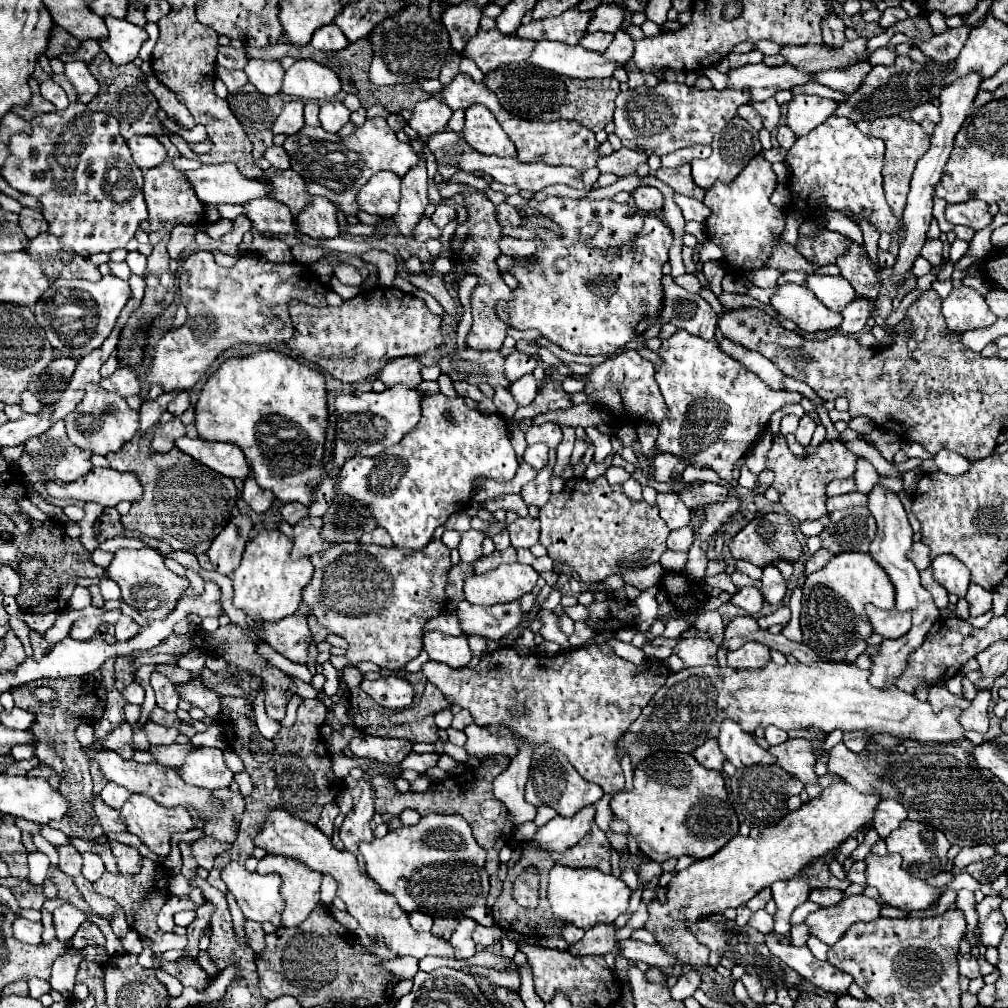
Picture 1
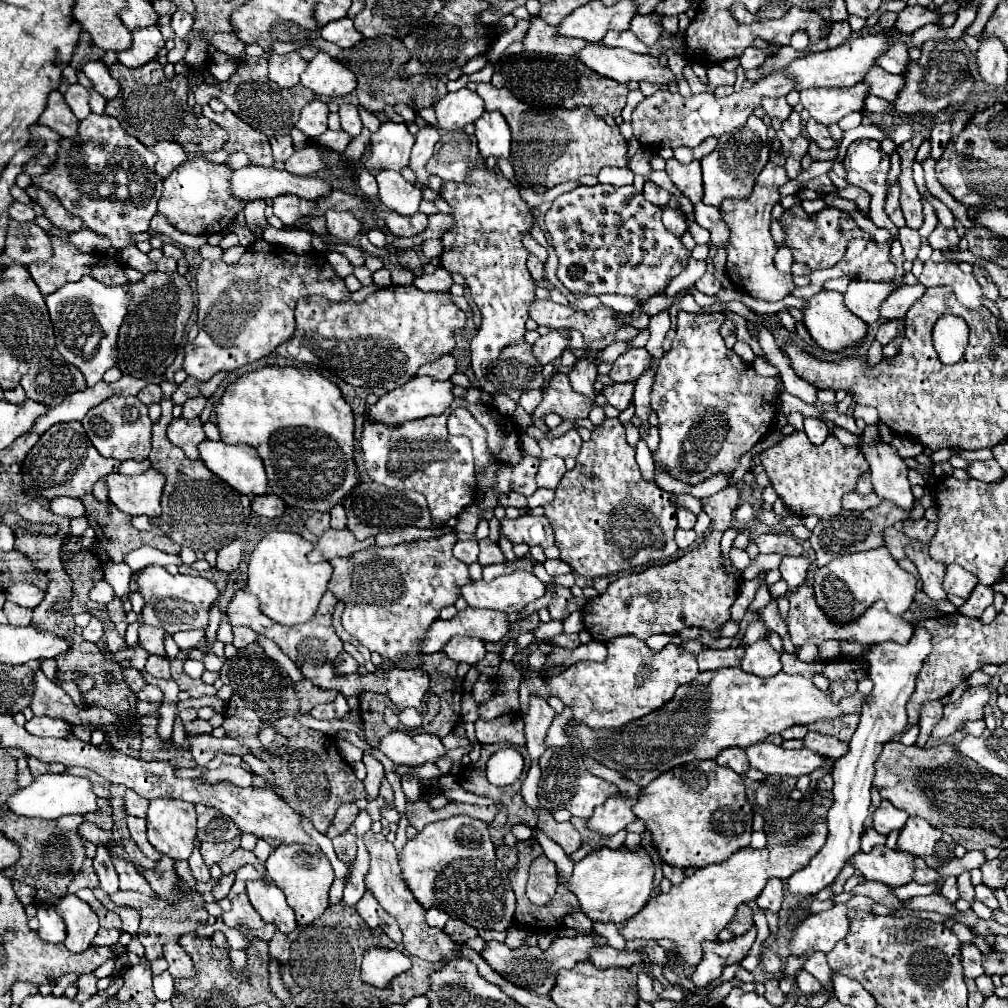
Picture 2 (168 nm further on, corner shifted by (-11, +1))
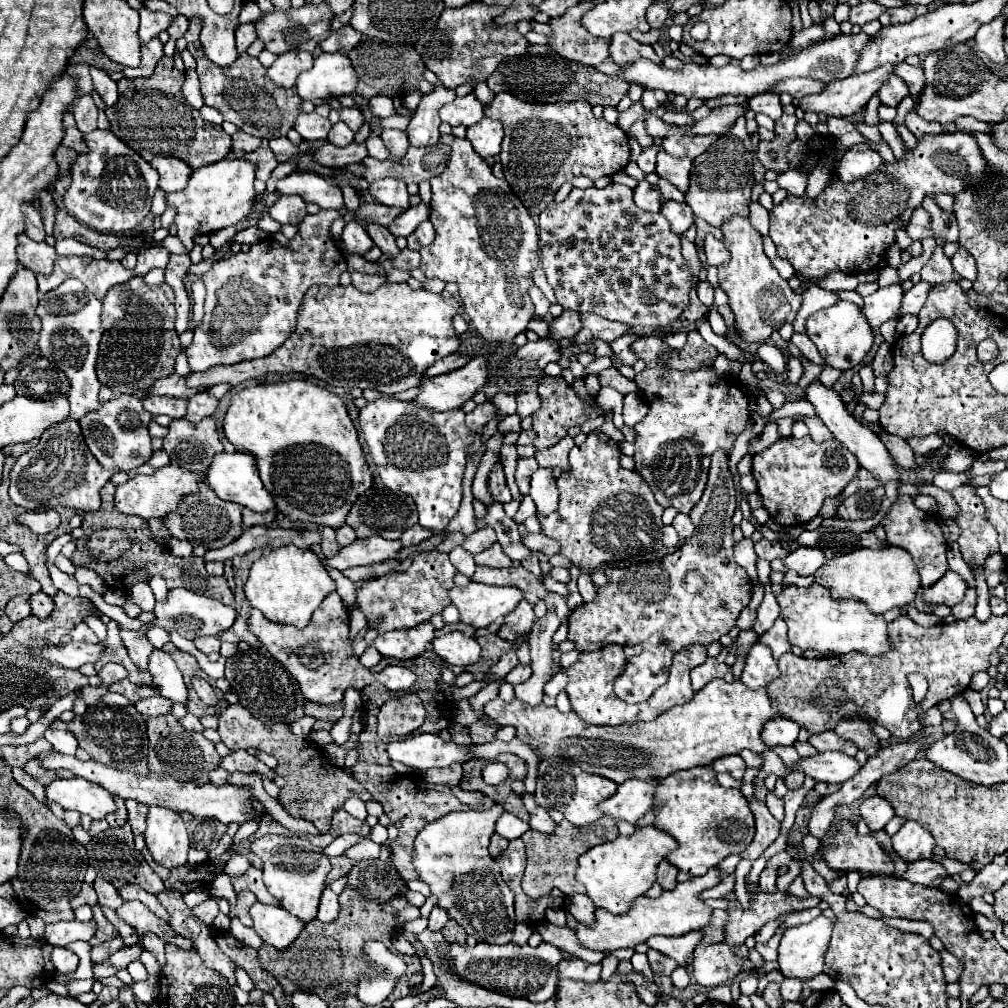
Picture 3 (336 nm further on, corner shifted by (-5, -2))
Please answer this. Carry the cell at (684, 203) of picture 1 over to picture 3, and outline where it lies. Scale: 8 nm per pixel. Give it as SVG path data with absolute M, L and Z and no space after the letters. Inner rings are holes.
M711 233L705 237L705 255L707 255L707 263L709 265L721 265L729 259L729 251L723 245L721 239L715 239Z

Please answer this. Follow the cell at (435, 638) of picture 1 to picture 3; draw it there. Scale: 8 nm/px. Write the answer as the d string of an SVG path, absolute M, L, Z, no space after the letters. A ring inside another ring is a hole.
M451 631L447 635L437 637L433 641L433 649L447 665L461 665L461 667L477 663L481 653L479 643L473 637L465 637L461 631Z

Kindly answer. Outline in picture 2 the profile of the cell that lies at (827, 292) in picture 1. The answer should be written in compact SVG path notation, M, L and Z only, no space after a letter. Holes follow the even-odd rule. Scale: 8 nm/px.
M853 280L849 284L849 290L845 292L845 306L863 322L875 324L879 320L879 308L885 296L893 294L897 288L899 288L897 282L885 284L885 282Z

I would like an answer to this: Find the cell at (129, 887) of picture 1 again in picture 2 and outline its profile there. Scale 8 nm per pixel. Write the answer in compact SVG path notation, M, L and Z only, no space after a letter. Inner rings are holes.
M181 880L179 886L181 886L183 900L181 900L179 904L175 904L175 906L169 906L169 904L163 902L161 898L151 898L151 896L145 896L145 894L139 894L139 892L121 892L121 890L119 890L119 892L115 892L115 894L111 896L111 900L113 900L115 906L119 906L119 908L129 906L129 908L133 908L133 910L139 912L139 916L141 916L141 926L139 926L137 938L139 938L139 942L145 946L145 958L149 958L149 960L153 960L153 958L157 958L157 956L161 954L161 946L163 946L165 942L169 942L169 940L175 940L175 942L177 942L181 934L185 934L185 932L195 932L197 928L203 928L203 926L207 924L209 914L207 914L207 910L203 908L203 896L195 894L183 880Z

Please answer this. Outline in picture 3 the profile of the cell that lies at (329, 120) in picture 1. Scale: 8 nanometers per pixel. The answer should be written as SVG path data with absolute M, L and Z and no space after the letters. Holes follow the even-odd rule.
M337 121L335 125L333 125L333 129L329 131L329 143L333 143L333 145L339 145L339 147L345 147L345 145L349 145L349 143L353 143L353 137L355 137L355 133L351 131L351 127L347 125L347 123L343 123L343 121Z

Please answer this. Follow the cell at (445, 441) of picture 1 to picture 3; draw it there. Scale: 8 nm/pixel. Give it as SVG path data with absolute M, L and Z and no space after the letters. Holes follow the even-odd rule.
M379 399L367 403L359 411L359 427L363 431L369 457L377 467L381 483L385 489L399 489L411 495L417 503L419 525L437 533L443 533L451 519L457 515L461 497L463 497L463 473L465 473L465 457L467 447L473 439L473 431L465 427L465 413L461 409L451 409L445 413L431 413L415 407L413 403L401 403L393 399Z

